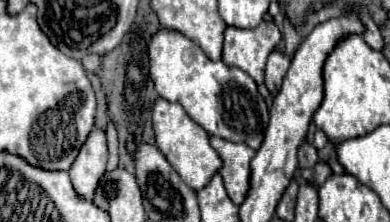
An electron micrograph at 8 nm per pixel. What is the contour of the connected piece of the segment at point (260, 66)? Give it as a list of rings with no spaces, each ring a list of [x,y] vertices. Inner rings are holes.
[[[261,21],[255,29],[227,27],[223,43],[223,63],[239,67],[253,77],[257,85],[263,83],[265,61],[279,45],[281,33],[273,21]]]

